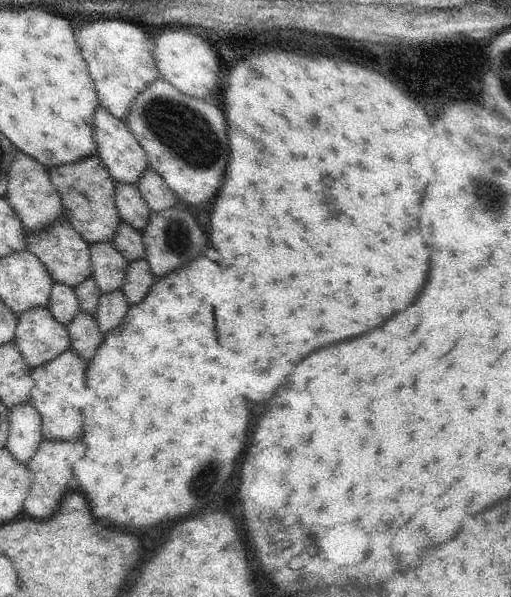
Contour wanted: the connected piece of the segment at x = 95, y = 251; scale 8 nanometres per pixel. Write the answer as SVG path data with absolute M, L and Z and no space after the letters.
M96 242L89 245L89 251L96 286L103 294L121 290L129 263L113 242Z

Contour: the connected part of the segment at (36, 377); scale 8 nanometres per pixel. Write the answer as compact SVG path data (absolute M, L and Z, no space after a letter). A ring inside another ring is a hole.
M68 348L58 358L50 360L42 366L36 366L32 370L31 377L34 380L34 386L30 390L30 403L42 416L43 440L80 440L84 436L82 426L86 422L86 416L90 416L90 410L88 410L86 402L82 400L84 394L88 392L86 368L88 368L88 360L80 358L72 348ZM80 432L82 432L82 436L78 436Z

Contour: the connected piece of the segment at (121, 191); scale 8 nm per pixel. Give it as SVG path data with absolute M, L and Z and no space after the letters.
M136 184L115 186L116 206L123 222L128 222L134 230L144 230L151 210Z

